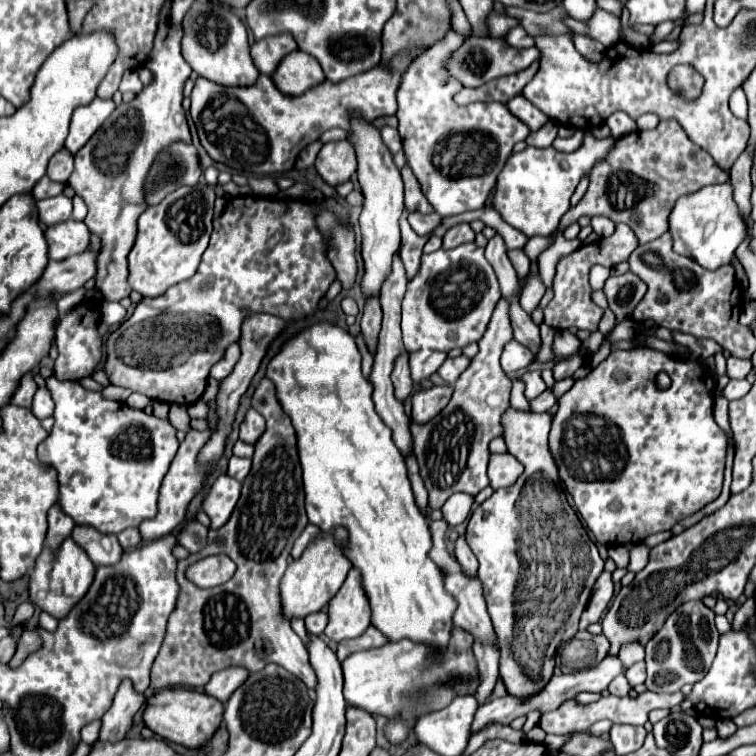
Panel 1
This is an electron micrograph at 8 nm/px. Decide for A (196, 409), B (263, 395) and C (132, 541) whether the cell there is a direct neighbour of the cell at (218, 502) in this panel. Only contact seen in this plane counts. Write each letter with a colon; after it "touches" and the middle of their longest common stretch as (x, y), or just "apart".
A: apart
B: touches (232, 511)
C: apart

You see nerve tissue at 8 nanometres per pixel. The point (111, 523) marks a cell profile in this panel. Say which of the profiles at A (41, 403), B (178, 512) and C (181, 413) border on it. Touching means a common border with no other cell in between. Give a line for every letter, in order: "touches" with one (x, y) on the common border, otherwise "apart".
A: touches (52, 399)
B: touches (160, 487)
C: touches (172, 424)

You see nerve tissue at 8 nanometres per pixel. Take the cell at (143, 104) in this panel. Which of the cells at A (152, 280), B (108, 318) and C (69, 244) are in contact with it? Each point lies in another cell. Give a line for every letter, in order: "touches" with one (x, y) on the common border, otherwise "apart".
A: touches (132, 247)
B: touches (111, 301)
C: touches (87, 227)

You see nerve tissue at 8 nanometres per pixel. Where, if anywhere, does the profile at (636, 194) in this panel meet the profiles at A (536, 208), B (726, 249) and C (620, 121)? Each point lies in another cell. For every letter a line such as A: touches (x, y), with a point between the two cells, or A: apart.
A: touches (603, 160)
B: touches (689, 194)
C: touches (627, 134)

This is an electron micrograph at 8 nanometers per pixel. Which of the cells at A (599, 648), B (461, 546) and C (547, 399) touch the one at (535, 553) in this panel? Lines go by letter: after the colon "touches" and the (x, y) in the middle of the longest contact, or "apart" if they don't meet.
A: touches (560, 645)
B: touches (473, 553)
C: touches (538, 411)

